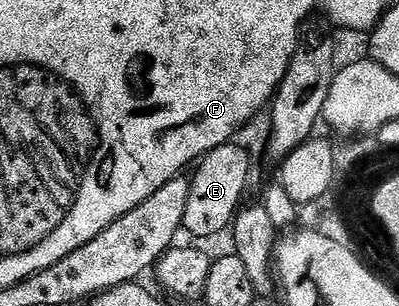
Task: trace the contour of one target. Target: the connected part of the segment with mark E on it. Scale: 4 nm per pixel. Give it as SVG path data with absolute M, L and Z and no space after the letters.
M231 141L203 155L189 176L188 209L182 222L185 234L195 235L198 239L210 239L222 230L229 228L234 216L243 206L242 194L250 183L250 155L238 144Z

